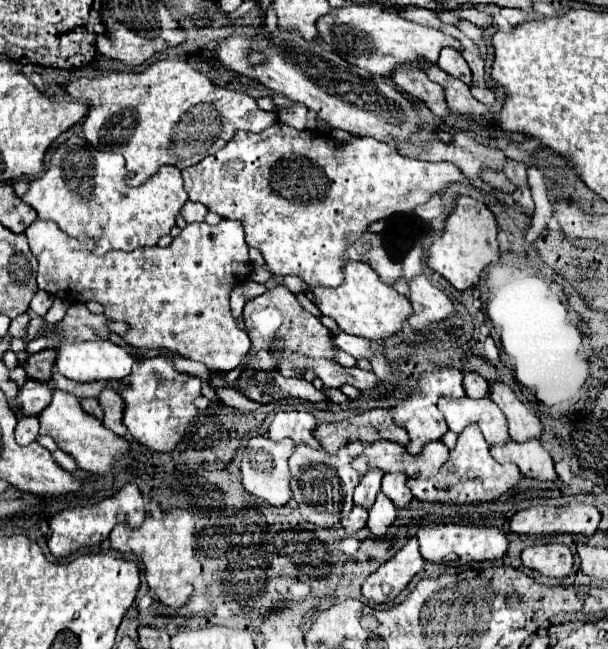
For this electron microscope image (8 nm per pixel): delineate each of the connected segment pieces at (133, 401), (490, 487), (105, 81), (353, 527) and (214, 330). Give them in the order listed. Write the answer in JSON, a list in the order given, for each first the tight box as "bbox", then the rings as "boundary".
[{"bbox":[117,358,201,454],"boundary":[[[149,358],[135,362],[131,376],[119,382],[117,392],[125,400],[123,424],[127,426],[129,434],[139,444],[167,454],[179,446],[185,430],[197,416],[195,398],[201,396],[201,380],[189,374],[179,374],[167,358]]]},{"bbox":[407,426,521,504],"boundary":[[[467,426],[463,434],[459,434],[455,450],[451,450],[449,464],[441,470],[441,476],[433,480],[407,480],[409,490],[421,502],[437,502],[437,504],[453,504],[455,494],[467,486],[473,488],[473,502],[475,504],[489,504],[501,498],[505,492],[515,488],[521,480],[521,472],[513,464],[499,464],[489,454],[489,444],[481,436],[477,426]]]},{"bbox":[65,60,277,186],"boundary":[[[159,60],[145,72],[107,72],[99,80],[79,78],[65,92],[89,102],[83,132],[91,148],[119,152],[127,160],[127,186],[145,184],[161,166],[185,170],[223,148],[235,132],[261,132],[277,118],[257,108],[245,92],[227,90],[193,70],[187,60]]]},{"bbox":[341,506,369,536],"boundary":[[[355,506],[355,508],[353,508],[353,512],[349,514],[349,518],[345,518],[345,520],[341,522],[341,526],[343,526],[343,528],[345,528],[345,532],[351,536],[351,534],[355,534],[357,530],[365,528],[367,518],[369,518],[367,510],[365,510],[365,508],[361,508],[361,506]]]},{"bbox":[25,218,253,372],"boundary":[[[223,218],[217,226],[209,226],[205,222],[187,224],[177,238],[165,248],[161,246],[149,246],[139,248],[131,252],[111,250],[103,256],[97,256],[91,250],[89,242],[73,240],[71,236],[65,236],[57,224],[35,220],[27,230],[25,236],[29,238],[29,248],[33,256],[39,262],[37,272],[37,286],[51,296],[59,296],[67,302],[101,302],[105,308],[105,316],[109,320],[119,320],[129,324],[129,330],[125,334],[125,342],[135,348],[147,348],[157,350],[165,348],[171,352],[177,352],[183,358],[197,360],[207,366],[209,372],[229,372],[239,366],[239,362],[245,358],[245,354],[251,348],[251,340],[245,330],[241,330],[231,316],[229,308],[229,296],[237,284],[249,278],[253,272],[251,260],[249,260],[249,246],[245,242],[243,224],[237,220]]]}]

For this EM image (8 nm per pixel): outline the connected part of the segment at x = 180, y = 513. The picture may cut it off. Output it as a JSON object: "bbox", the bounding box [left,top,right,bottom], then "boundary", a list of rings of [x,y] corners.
{"bbox":[109,510,201,610],"boundary":[[[169,510],[167,514],[163,514],[161,520],[147,516],[143,526],[137,530],[119,524],[113,528],[109,540],[111,548],[125,554],[135,554],[141,560],[145,580],[153,596],[161,604],[177,610],[189,600],[193,592],[193,580],[201,574],[201,564],[197,562],[193,552],[193,532],[195,532],[195,522],[187,510]]]}

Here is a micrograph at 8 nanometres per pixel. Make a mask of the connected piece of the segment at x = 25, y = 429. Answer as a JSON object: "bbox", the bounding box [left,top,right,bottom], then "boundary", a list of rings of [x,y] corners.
{"bbox":[15,416,39,446],"boundary":[[[25,416],[17,422],[17,428],[15,428],[15,440],[19,446],[27,446],[31,444],[35,438],[39,436],[39,420],[37,416]]]}

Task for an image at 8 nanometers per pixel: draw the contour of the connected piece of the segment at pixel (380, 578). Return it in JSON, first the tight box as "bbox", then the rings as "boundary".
{"bbox":[361,538,425,604],"boundary":[[[409,538],[407,544],[389,562],[379,566],[379,570],[363,582],[361,592],[373,604],[393,602],[405,590],[411,578],[423,570],[423,564],[425,560],[419,554],[417,538]]]}

